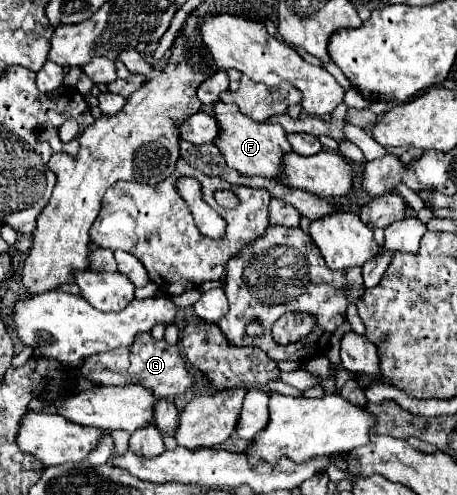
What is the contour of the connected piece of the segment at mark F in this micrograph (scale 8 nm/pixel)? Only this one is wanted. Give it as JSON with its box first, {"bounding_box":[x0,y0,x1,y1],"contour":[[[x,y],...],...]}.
{"bounding_box":[215,102,291,180],"contour":[[[217,102],[215,104],[215,118],[221,122],[221,138],[217,138],[217,146],[227,162],[227,166],[241,176],[263,176],[267,180],[281,178],[285,170],[283,156],[291,152],[291,144],[287,140],[287,134],[281,124],[269,124],[269,122],[255,122],[253,118],[239,112],[237,106]]]}

